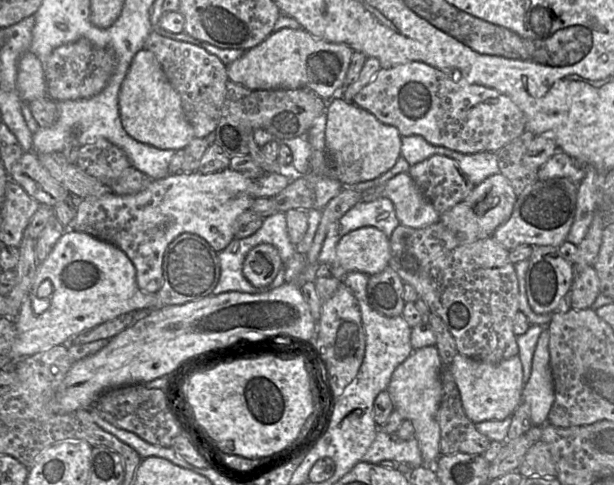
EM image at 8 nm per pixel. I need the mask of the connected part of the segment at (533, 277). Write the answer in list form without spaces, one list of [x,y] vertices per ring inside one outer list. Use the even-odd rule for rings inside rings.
[[[533,246],[526,274],[526,294],[531,309],[538,314],[553,313],[573,282],[573,264],[565,260],[558,247]]]

